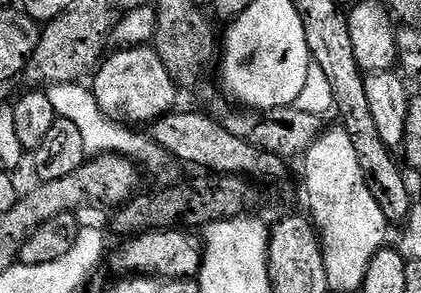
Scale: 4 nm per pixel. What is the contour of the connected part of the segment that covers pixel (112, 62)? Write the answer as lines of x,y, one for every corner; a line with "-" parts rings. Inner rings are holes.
153,46
124,47
115,52
115,55
107,54
103,58
92,76
96,105
100,105
106,116
123,125
149,125
179,106
179,84
170,76

